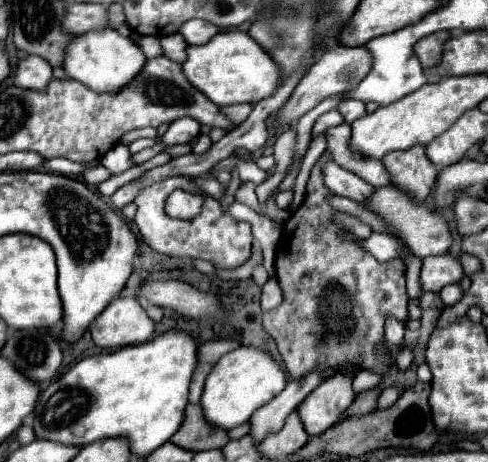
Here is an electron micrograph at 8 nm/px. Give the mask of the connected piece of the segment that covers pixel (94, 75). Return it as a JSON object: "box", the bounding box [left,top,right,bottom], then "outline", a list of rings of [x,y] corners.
{"box":[63,29,147,95],"outline":[[[101,29],[97,33],[83,33],[75,37],[73,45],[67,47],[63,69],[71,79],[87,85],[89,89],[97,93],[115,95],[123,91],[143,71],[145,63],[147,57],[129,37],[121,37],[119,33],[113,33],[113,29]]]}

